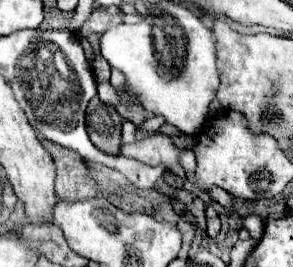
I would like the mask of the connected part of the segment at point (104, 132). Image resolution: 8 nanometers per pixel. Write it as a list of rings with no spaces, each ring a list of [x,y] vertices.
[[[97,96],[91,98],[87,106],[87,132],[95,148],[105,154],[121,154],[121,124],[123,118],[115,108],[103,104]]]

